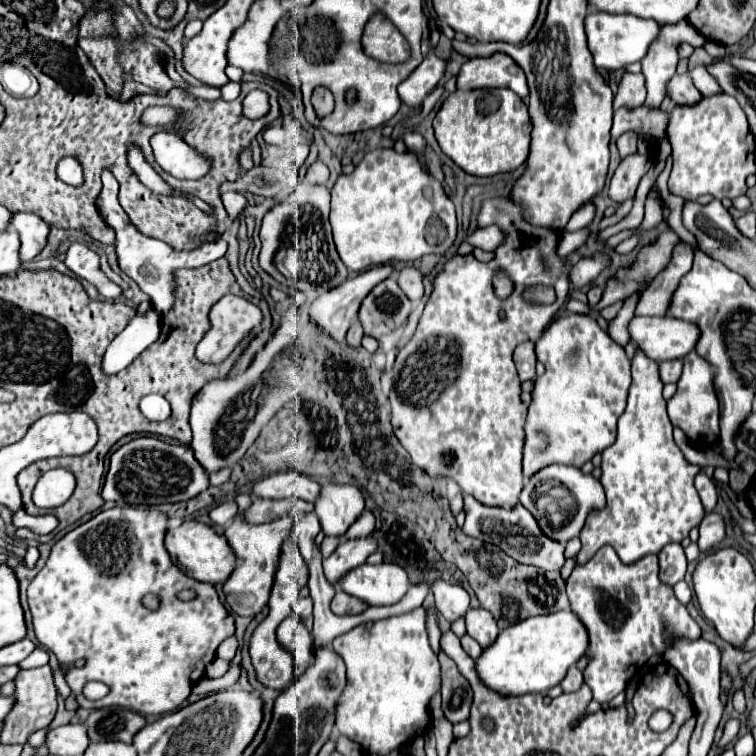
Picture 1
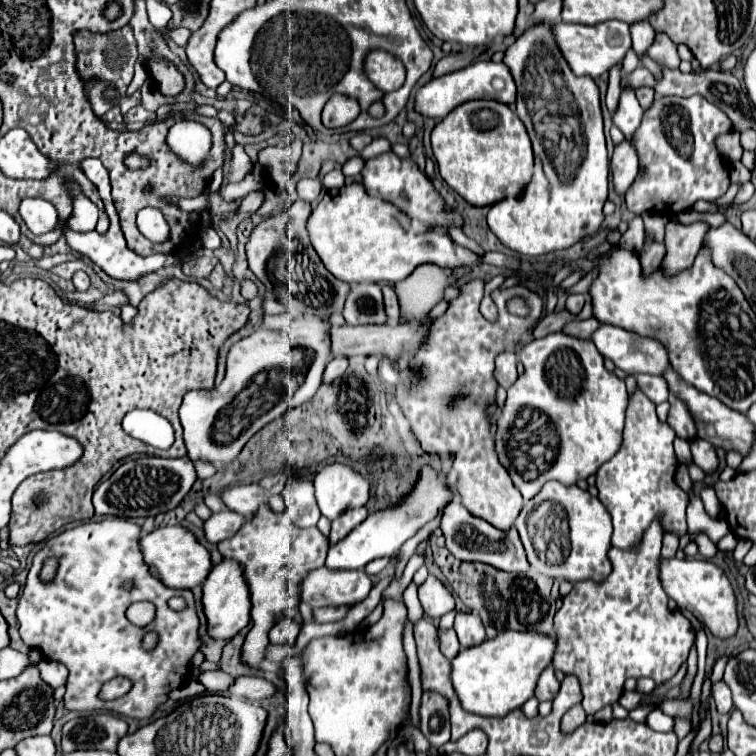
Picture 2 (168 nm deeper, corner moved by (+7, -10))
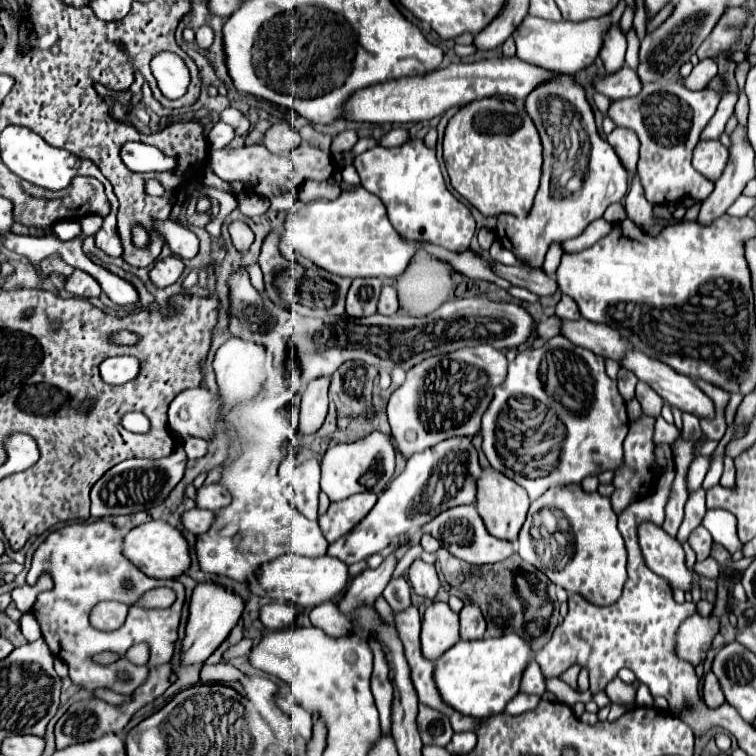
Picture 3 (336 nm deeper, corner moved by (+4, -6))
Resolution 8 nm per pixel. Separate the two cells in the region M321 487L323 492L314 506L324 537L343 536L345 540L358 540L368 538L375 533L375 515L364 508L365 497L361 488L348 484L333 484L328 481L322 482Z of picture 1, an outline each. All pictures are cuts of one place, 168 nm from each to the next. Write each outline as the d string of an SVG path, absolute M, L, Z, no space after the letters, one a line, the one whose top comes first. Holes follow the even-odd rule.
M322 482L322 493L314 503L315 514L324 537L345 536L348 528L365 510L361 488L353 485Z
M364 510L358 520L348 528L346 535L343 536L345 540L358 540L368 538L375 533L375 515L371 511Z

